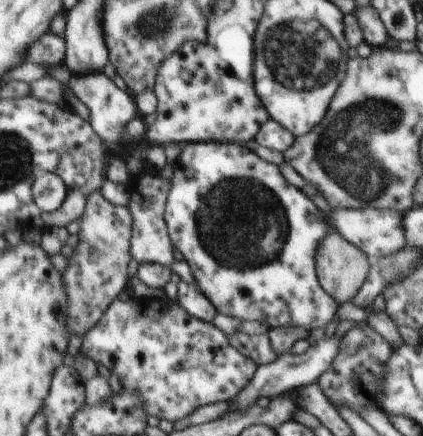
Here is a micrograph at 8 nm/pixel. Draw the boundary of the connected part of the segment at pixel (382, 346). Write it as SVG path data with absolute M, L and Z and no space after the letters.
M367 322L363 328L351 327L340 340L339 350L331 366L317 380L323 394L334 407L342 405L358 415L367 406L383 410L380 406L380 394L392 350L391 345Z

